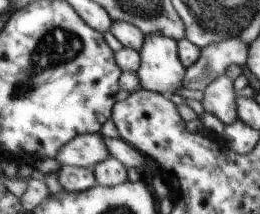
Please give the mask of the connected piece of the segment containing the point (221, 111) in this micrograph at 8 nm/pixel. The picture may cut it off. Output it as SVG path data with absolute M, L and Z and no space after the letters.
M227 75L214 78L205 88L202 99L205 112L219 118L225 126L231 126L239 119L233 82Z

